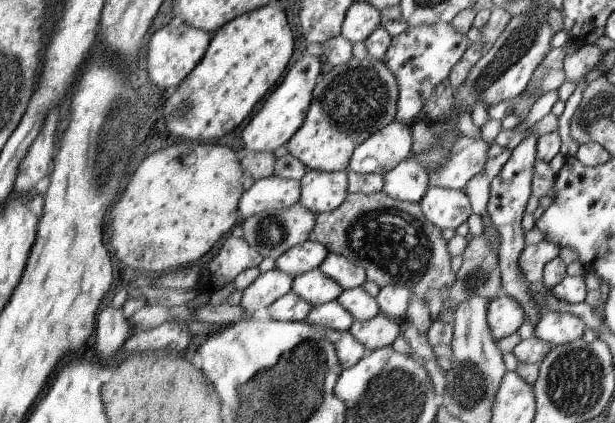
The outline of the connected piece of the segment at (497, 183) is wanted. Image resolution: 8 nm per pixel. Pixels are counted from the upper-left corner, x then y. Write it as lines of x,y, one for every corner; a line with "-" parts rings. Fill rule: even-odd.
529,132
527,133
527,137
513,150
511,158
507,160
507,164
503,166
501,172
490,183
487,213
501,238
501,245
497,250
498,260
500,261
498,265
500,269
499,283
508,296
516,298
521,303
524,312
533,322
533,326
535,326
540,320
542,312
531,301
532,297
528,294
528,285
518,268
519,256
526,246
522,218
526,213
527,203
532,194
533,168
536,162
536,145
538,144
537,136

